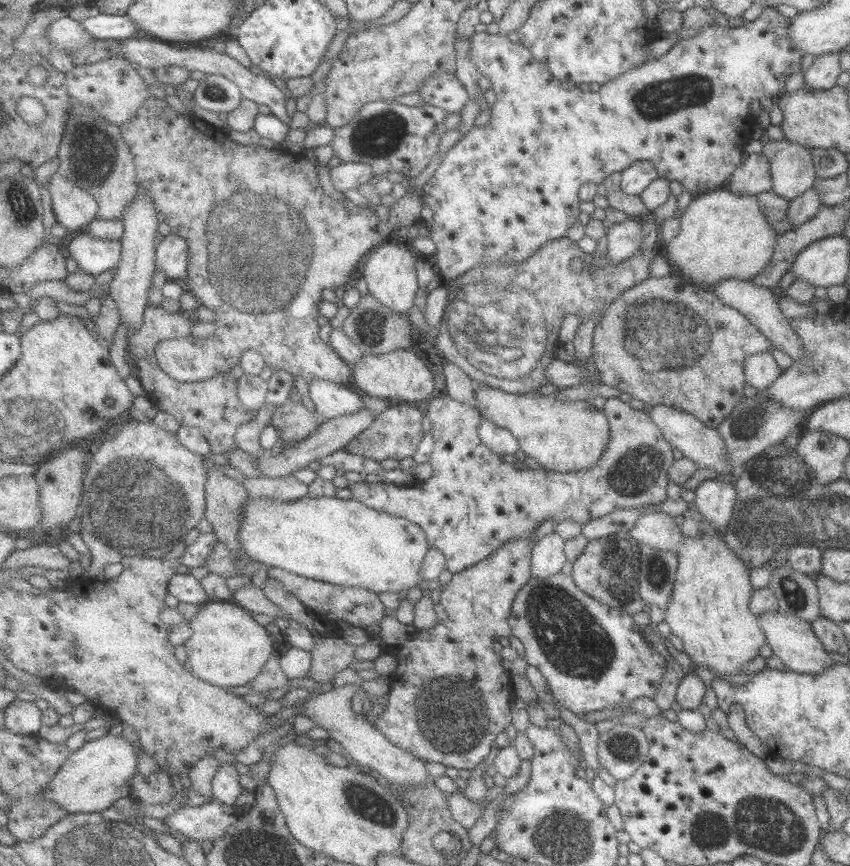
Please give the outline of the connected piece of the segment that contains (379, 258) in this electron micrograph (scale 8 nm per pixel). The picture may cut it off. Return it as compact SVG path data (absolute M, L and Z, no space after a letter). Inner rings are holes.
M395 237L375 248L369 254L362 270L371 294L375 295L385 306L408 314L408 311L415 306L415 296L419 292L419 282L417 282L419 259L420 256L411 249L407 242L402 242Z

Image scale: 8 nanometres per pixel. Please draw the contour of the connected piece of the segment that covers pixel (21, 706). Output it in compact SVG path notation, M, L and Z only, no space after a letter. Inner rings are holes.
M16 699L11 701L3 710L5 726L9 731L23 736L37 736L43 728L44 700L25 701Z

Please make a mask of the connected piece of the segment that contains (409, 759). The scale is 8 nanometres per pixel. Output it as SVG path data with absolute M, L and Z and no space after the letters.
M355 684L342 685L336 689L319 693L299 702L300 712L313 721L316 727L325 729L329 739L336 741L352 758L353 763L379 771L389 783L399 783L407 786L421 786L432 783L425 760L396 746L378 728L375 728L365 714L357 714L353 710L353 696L357 688Z

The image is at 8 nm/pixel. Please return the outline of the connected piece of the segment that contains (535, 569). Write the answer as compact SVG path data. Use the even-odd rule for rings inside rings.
M555 531L541 538L533 552L532 574L539 578L549 578L561 573L568 560L566 539Z

